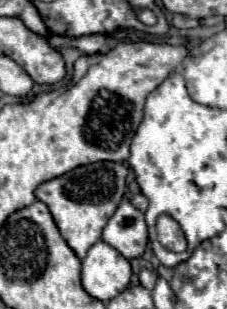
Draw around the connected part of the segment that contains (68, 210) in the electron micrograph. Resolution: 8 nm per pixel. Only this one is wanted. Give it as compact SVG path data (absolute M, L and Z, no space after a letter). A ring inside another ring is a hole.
M95 162L89 166L79 166L59 178L43 182L35 196L37 200L45 202L55 218L55 224L71 246L71 250L83 260L87 250L101 240L101 230L105 222L115 214L123 194L127 190L127 174L129 170L121 162Z

